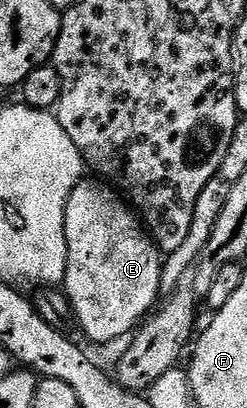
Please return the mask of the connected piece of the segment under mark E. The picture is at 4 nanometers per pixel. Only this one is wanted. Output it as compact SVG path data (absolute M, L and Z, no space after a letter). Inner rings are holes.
M93 181L78 182L66 201L68 260L64 293L70 299L76 326L78 322L79 328L94 342L114 342L126 333L129 335L155 309L159 301L158 294L162 290L164 258L135 211L128 205L127 199L105 181Z

